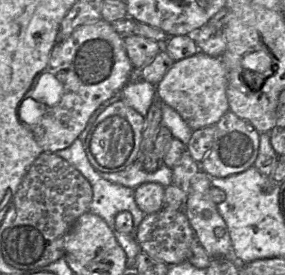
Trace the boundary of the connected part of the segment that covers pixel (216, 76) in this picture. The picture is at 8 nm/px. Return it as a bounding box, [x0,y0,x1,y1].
[156,52,229,131]

